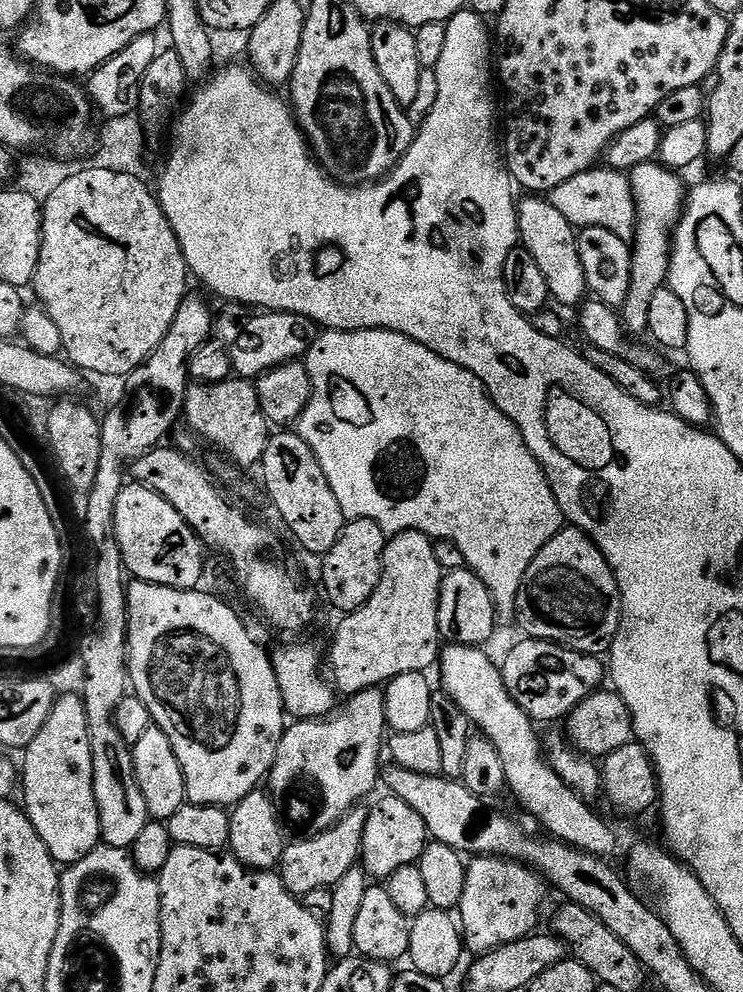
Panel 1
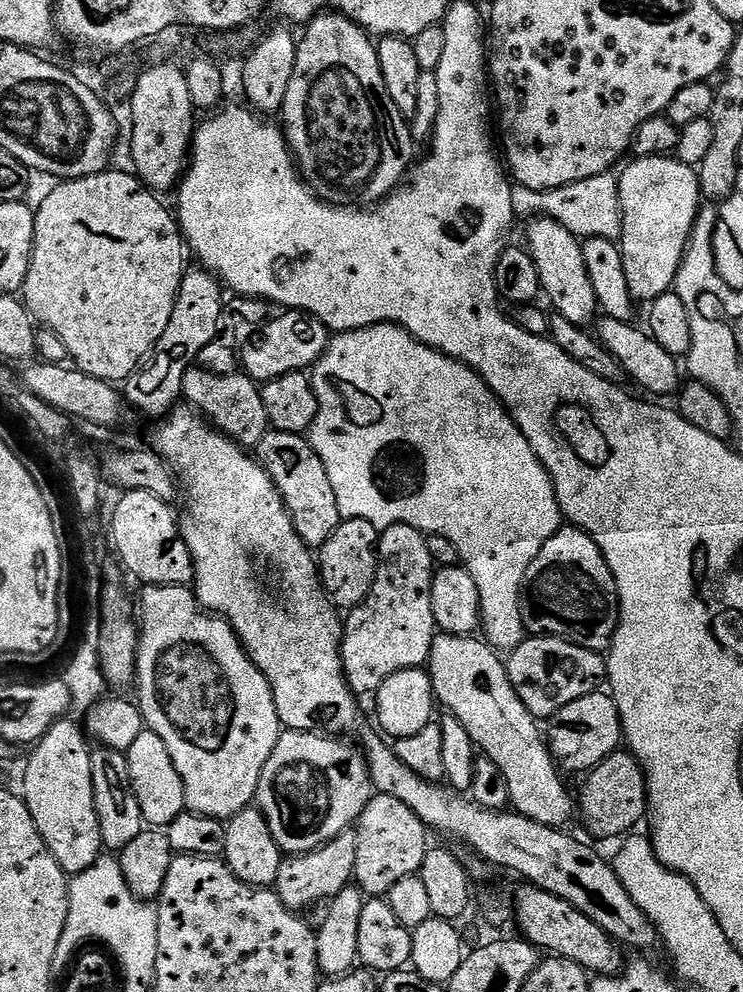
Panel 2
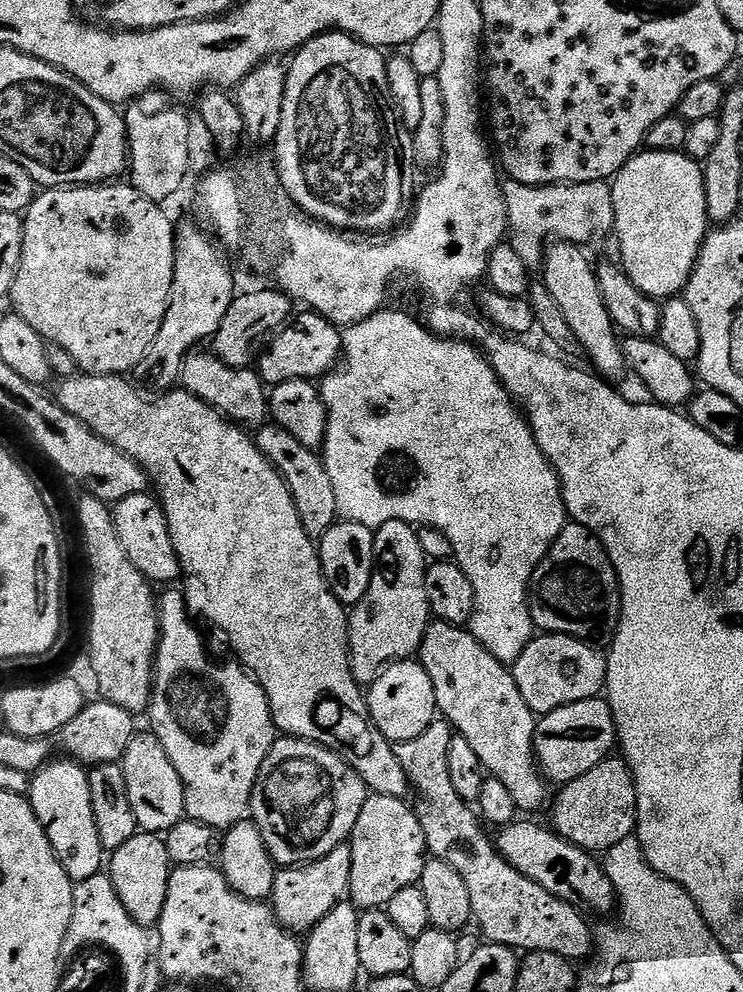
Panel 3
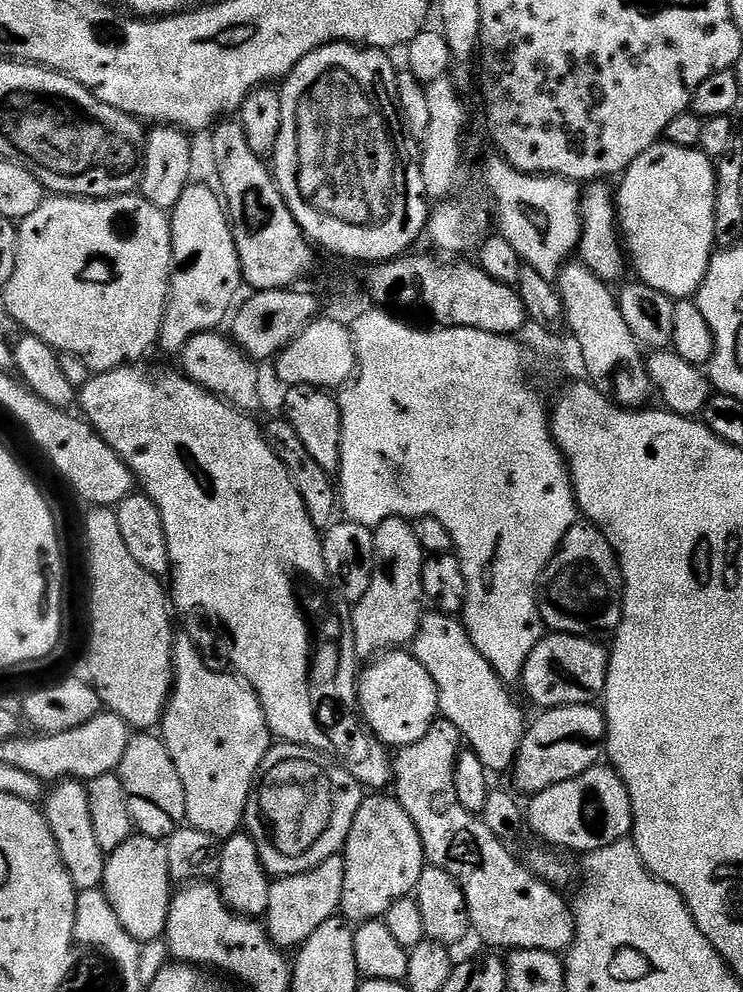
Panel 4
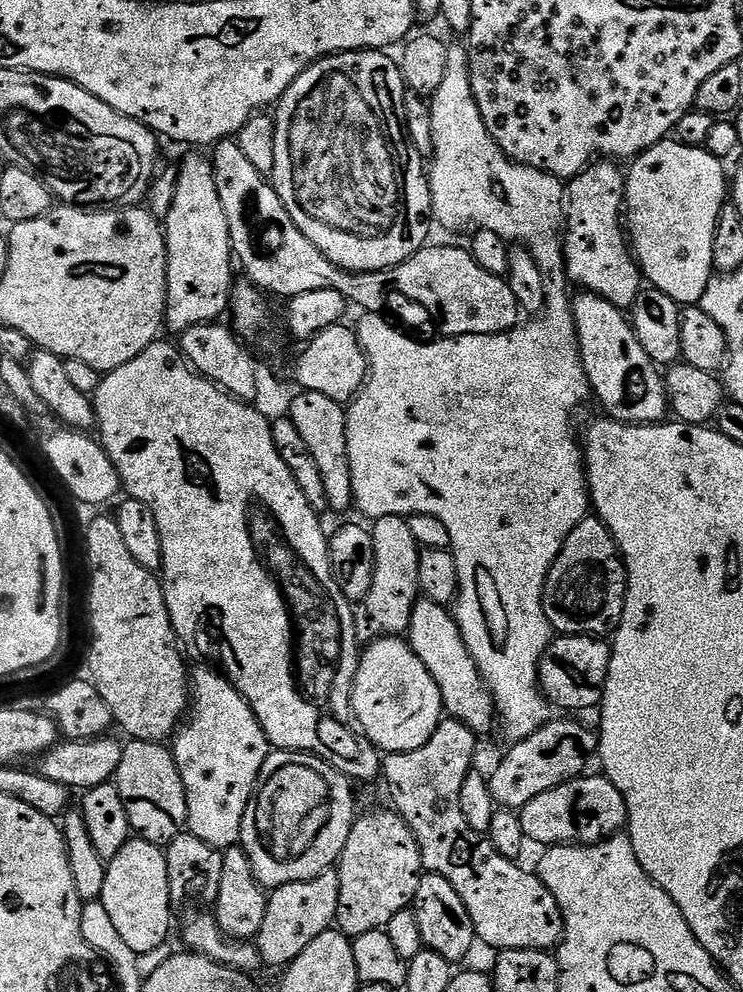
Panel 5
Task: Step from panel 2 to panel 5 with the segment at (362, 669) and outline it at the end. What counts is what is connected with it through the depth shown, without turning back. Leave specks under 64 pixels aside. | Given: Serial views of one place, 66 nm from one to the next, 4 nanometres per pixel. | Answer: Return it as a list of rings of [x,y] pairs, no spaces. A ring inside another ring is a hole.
[[[387,516],[371,525],[374,542],[374,582],[370,582],[370,594],[355,605],[356,639],[367,646],[373,640],[387,636],[403,637],[410,626],[410,614],[416,601],[421,599],[418,586],[418,558],[421,547],[410,534],[407,519],[402,516]]]

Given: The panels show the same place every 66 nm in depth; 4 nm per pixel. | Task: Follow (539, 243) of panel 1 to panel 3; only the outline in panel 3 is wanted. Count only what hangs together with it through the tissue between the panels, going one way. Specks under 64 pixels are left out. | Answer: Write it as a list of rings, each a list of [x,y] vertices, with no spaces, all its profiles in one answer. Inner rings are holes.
[[[551,243],[542,266],[542,282],[550,290],[550,294],[554,294],[554,302],[562,306],[562,314],[566,314],[570,330],[574,330],[574,338],[580,340],[583,353],[592,359],[591,367],[603,379],[616,382],[616,379],[626,372],[624,346],[619,339],[616,341],[617,326],[610,316],[610,310],[606,310],[602,286],[598,286],[593,261],[588,261],[588,256],[584,252],[587,251],[578,244]]]

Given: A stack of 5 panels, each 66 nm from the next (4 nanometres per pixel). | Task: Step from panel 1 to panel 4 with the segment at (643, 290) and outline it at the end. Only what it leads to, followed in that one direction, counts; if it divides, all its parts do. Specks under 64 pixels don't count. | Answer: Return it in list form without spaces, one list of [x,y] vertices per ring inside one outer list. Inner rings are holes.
[[[658,142],[650,150],[631,163],[630,167],[621,175],[620,188],[617,187],[614,203],[617,207],[618,228],[632,267],[637,274],[635,276],[641,283],[650,286],[651,289],[665,293],[673,300],[691,299],[699,292],[702,282],[709,270],[709,262],[712,260],[716,248],[716,235],[714,234],[714,202],[716,201],[716,166],[713,159],[697,148],[678,147],[667,142]]]

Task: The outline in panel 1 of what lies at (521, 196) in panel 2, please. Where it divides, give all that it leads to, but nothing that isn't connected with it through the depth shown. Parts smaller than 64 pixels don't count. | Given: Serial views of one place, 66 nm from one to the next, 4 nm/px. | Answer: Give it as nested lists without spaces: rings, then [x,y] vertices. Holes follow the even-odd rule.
[[[597,166],[590,172],[583,172],[570,182],[562,182],[550,194],[554,210],[559,210],[565,218],[576,226],[604,226],[608,220],[620,220],[618,231],[623,240],[631,241],[636,226],[636,210],[631,194],[631,182],[623,172],[614,172],[607,166]]]

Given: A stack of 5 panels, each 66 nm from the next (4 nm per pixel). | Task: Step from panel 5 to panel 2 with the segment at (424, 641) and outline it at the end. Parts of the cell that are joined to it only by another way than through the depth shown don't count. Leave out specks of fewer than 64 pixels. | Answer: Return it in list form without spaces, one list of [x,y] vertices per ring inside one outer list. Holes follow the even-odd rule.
[[[437,634],[426,665],[435,703],[439,707],[441,704],[447,715],[458,718],[477,749],[502,770],[515,811],[542,826],[563,829],[572,816],[574,820],[573,793],[571,796],[564,785],[565,777],[552,758],[541,725],[536,725],[537,717],[522,706],[522,698],[518,698],[508,677],[507,663],[496,656],[497,649],[475,635]]]

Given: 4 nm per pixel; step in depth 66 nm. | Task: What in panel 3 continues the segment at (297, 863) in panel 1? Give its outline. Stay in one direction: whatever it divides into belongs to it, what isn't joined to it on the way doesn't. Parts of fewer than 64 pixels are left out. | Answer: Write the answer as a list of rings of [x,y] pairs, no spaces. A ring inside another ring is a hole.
[[[341,846],[309,864],[280,868],[270,897],[272,912],[280,925],[293,934],[307,934],[322,922],[322,918],[326,918],[326,914],[330,914],[330,910],[334,910],[334,906],[345,903],[350,886],[351,857],[351,847]]]

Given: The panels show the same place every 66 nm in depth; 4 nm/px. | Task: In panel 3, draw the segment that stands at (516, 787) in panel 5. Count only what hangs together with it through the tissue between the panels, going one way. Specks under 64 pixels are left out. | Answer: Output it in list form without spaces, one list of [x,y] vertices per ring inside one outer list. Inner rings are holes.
[[[604,698],[562,706],[558,710],[547,712],[536,722],[534,734],[536,762],[545,781],[553,785],[556,783],[556,786],[574,782],[574,778],[582,778],[582,774],[594,770],[594,766],[598,766],[613,755],[617,744],[614,714],[607,699]]]

